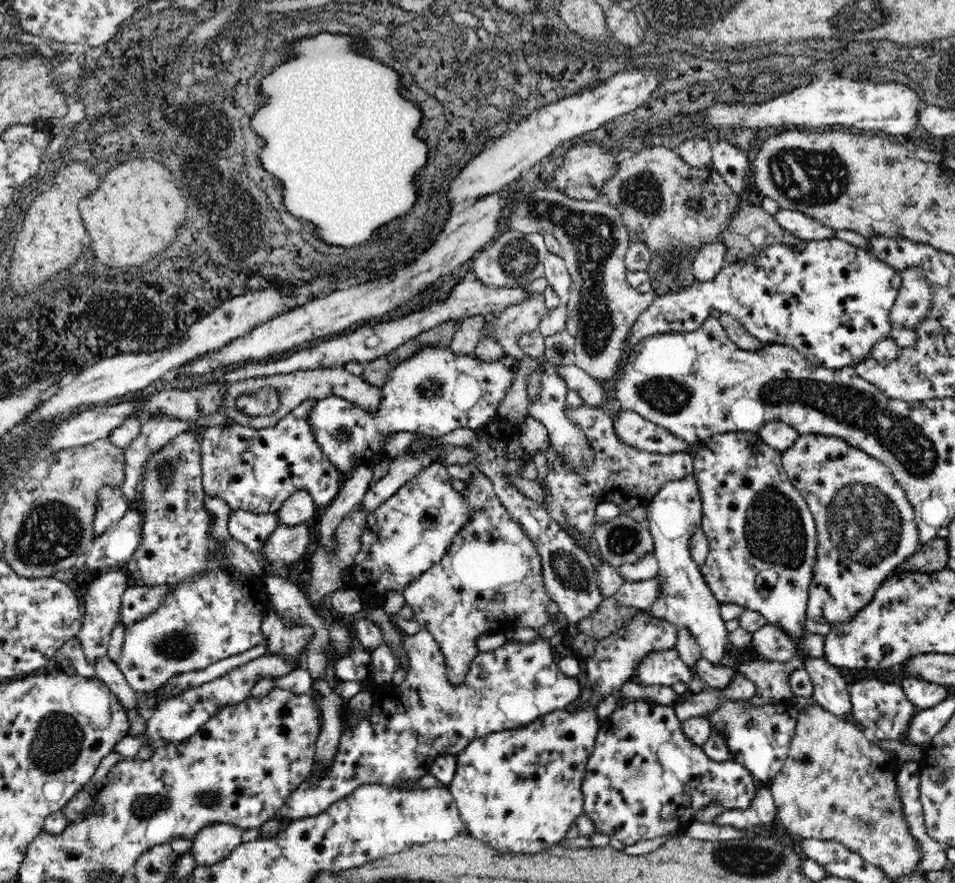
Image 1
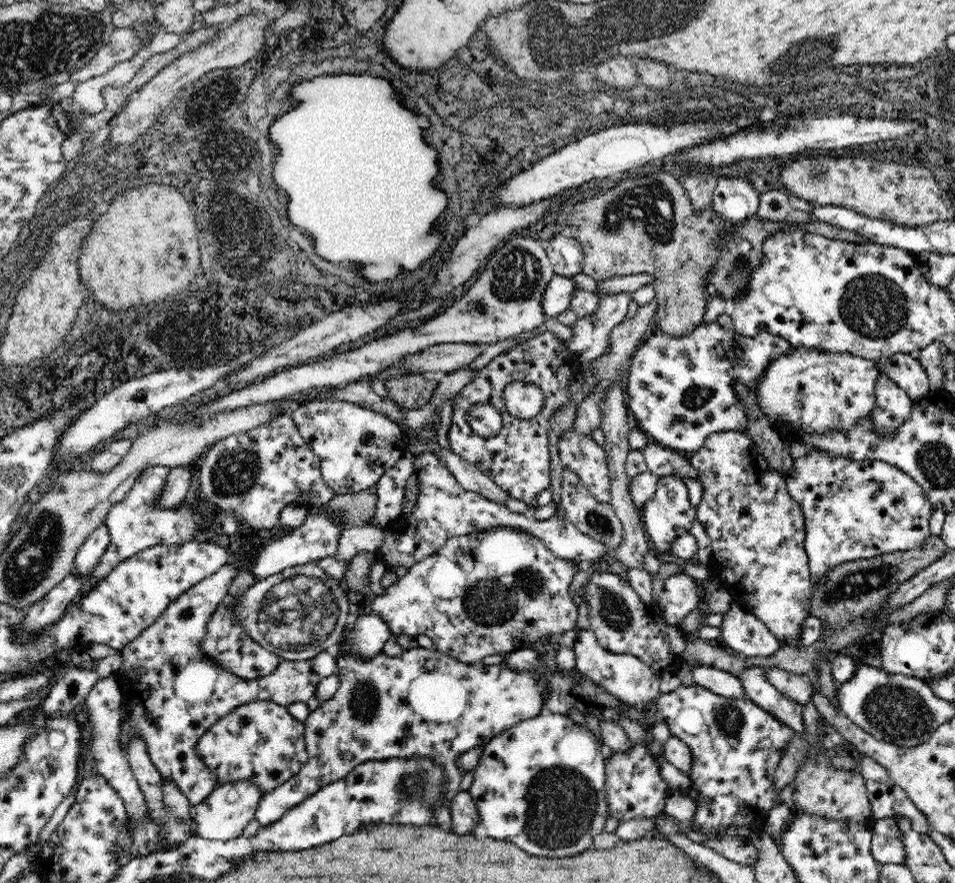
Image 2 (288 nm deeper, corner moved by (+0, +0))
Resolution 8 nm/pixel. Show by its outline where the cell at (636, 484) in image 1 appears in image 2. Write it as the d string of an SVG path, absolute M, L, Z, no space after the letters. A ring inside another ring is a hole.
M656 442L648 444L642 450L642 454L648 462L648 472L652 472L658 478L674 476L676 472L680 472L682 476L690 476L690 478L698 480L698 470L688 462L688 454L668 450L664 446L658 446Z

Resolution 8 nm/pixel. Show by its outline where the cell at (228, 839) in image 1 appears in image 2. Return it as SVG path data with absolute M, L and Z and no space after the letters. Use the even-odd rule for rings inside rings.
M238 780L238 782L228 782L220 784L210 796L200 802L194 808L194 834L206 840L234 840L242 836L242 830L248 826L250 820L256 818L256 810L262 800L260 788L250 782L250 780Z

